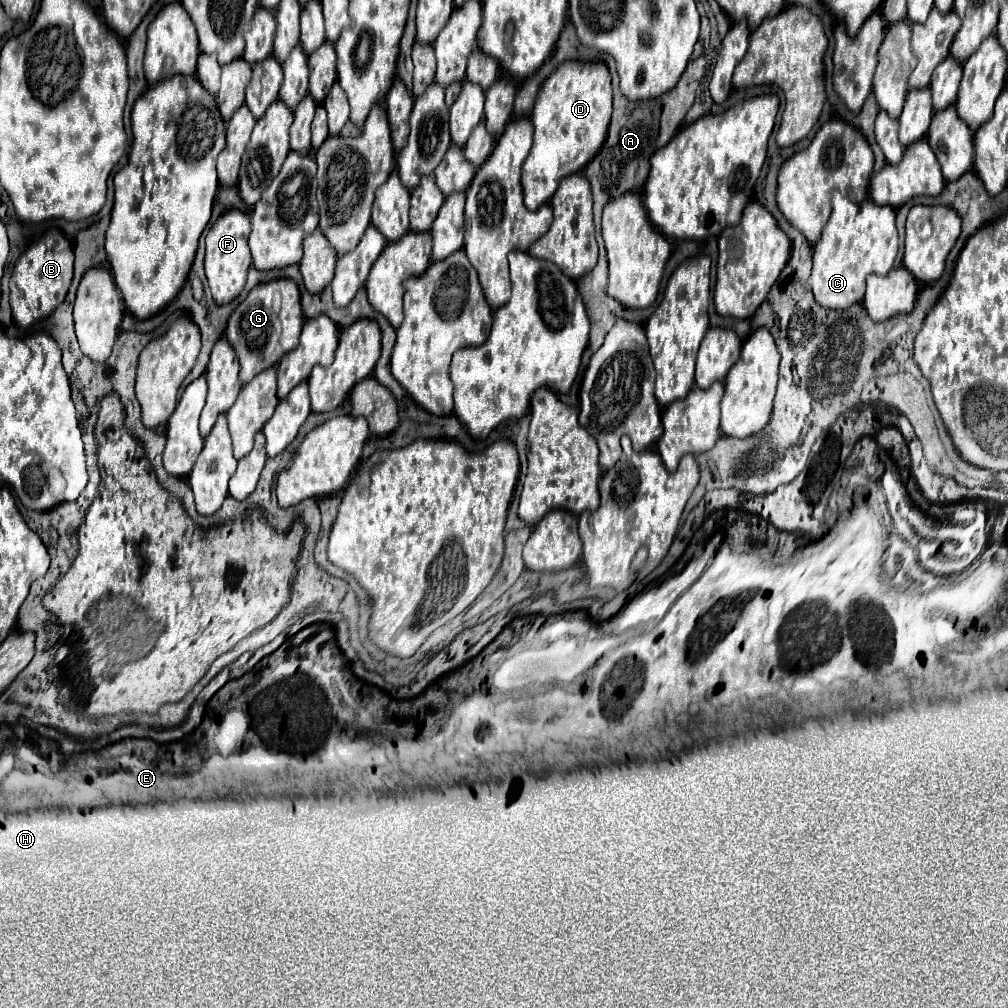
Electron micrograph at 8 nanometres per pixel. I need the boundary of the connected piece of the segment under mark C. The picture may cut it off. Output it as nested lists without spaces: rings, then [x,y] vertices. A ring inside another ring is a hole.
[[[834,192],[832,216],[824,226],[822,238],[818,244],[814,244],[810,286],[816,304],[834,310],[846,310],[854,304],[860,304],[866,292],[866,276],[890,272],[898,252],[898,230],[894,216],[894,208],[878,206],[870,198],[866,198],[862,204],[854,204],[840,192]]]

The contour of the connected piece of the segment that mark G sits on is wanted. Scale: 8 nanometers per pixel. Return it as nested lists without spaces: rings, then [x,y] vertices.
[[[272,280],[252,288],[246,300],[232,312],[224,334],[240,360],[240,382],[246,384],[262,370],[274,368],[278,360],[298,344],[302,324],[304,316],[300,308],[300,292],[292,280]]]

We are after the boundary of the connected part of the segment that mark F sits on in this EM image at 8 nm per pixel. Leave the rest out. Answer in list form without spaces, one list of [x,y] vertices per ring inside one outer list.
[[[228,210],[224,212],[206,234],[206,278],[212,292],[212,298],[218,306],[224,306],[232,302],[246,284],[246,272],[252,266],[252,256],[248,248],[248,236],[250,236],[250,218],[242,210]]]

